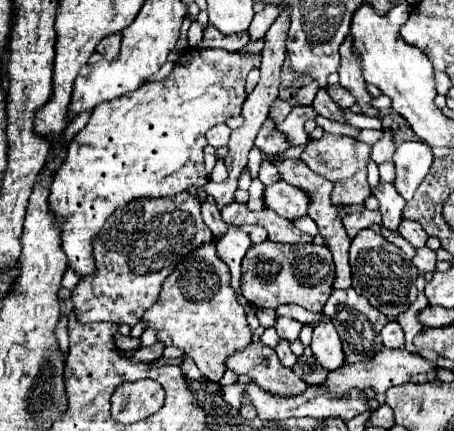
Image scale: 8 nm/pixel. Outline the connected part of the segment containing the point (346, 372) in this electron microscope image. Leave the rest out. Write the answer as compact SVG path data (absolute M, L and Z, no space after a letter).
M383 349L379 351L379 355L375 355L375 359L369 359L367 363L353 363L353 365L343 365L341 369L335 369L327 375L325 383L319 385L335 395L347 395L347 391L367 391L373 389L375 393L385 393L389 387L393 385L401 385L401 383L425 383L425 381L433 381L435 377L435 369L433 363L423 359L417 353L405 351L405 349Z

